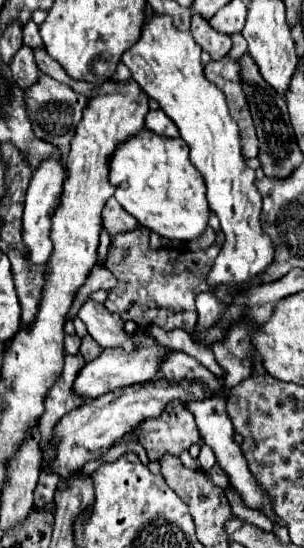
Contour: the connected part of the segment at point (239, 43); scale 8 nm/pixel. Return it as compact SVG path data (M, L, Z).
M241 32L234 33L231 38L233 46L228 53L228 56L230 56L230 58L238 59L242 56L242 54L247 51L248 43L246 42L246 39L242 36Z

